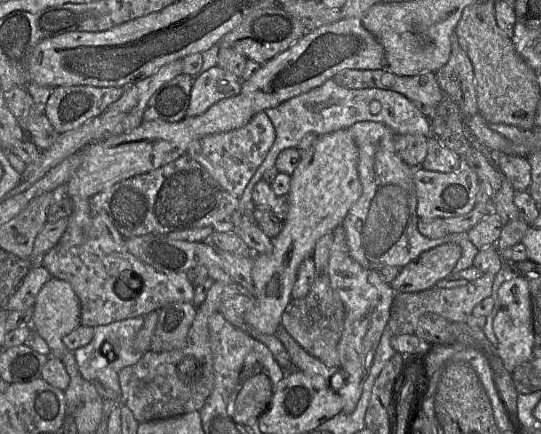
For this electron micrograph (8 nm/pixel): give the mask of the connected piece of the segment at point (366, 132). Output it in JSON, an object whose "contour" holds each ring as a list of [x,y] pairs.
{"contour":[[[362,121],[350,126],[347,131],[358,148],[358,174],[362,185],[361,196],[353,203],[342,225],[350,256],[365,269],[380,270],[386,266],[404,267],[421,253],[446,243],[456,243],[461,247],[461,258],[455,265],[452,274],[470,268],[479,249],[468,239],[467,233],[447,234],[438,239],[429,239],[418,230],[417,196],[413,180],[413,169],[407,165],[395,150],[396,134],[387,125],[379,122]]]}

